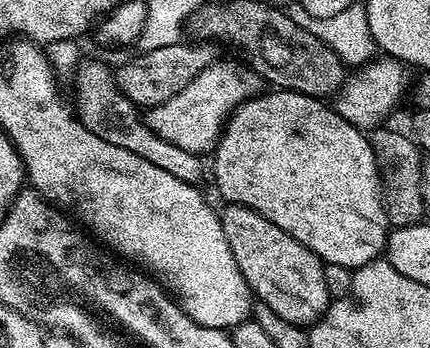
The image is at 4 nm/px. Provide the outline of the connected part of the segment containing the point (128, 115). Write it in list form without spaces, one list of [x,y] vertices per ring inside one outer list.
[[[82,59],[77,65],[72,86],[74,86],[72,101],[76,106],[76,116],[88,131],[92,131],[92,135],[100,135],[104,143],[124,147],[124,151],[132,151],[132,155],[140,155],[140,159],[148,159],[148,163],[168,171],[168,175],[176,175],[176,179],[184,183],[198,185],[201,182],[203,158],[184,151],[173,143],[168,143],[166,139],[160,138],[150,130],[146,126],[139,106],[132,104],[128,95],[120,91],[115,74],[104,62]]]

